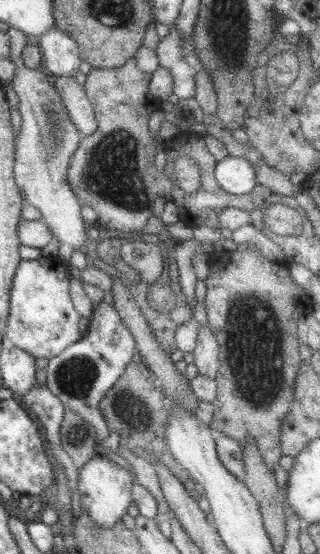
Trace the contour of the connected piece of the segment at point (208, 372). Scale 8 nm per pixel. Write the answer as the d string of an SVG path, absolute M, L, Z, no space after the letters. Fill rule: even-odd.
M199 325L191 354L193 355L192 363L196 366L197 373L213 379L219 368L218 342L208 327Z

